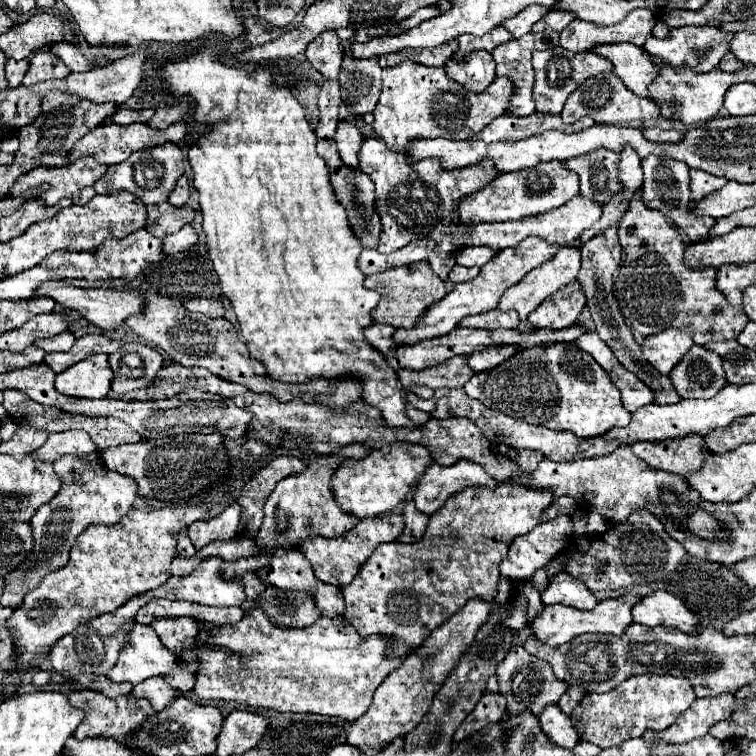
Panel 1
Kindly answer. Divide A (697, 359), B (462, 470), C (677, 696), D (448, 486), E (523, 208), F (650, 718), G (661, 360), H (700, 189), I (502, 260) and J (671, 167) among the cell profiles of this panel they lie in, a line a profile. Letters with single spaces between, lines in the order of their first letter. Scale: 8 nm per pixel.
A
B D
C F
E
G
H
I
J

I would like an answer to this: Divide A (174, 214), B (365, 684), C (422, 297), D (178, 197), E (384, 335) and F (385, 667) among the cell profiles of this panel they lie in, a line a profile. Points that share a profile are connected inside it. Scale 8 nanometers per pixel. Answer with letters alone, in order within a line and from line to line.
A
B F
C
D
E

